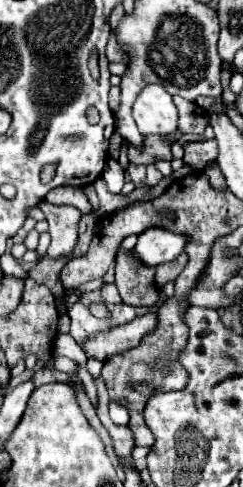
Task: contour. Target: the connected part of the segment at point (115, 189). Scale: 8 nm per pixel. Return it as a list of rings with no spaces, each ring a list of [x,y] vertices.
[[[109,159],[107,161],[107,167],[105,167],[105,173],[103,173],[103,179],[109,187],[111,193],[121,193],[121,187],[123,187],[123,169],[121,165],[115,161],[115,159]]]

